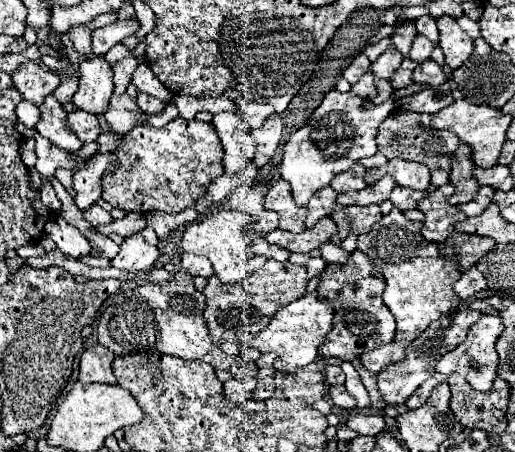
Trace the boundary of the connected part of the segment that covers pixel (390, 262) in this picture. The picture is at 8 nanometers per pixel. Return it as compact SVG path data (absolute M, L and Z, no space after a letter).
M392 209L376 225L372 225L372 229L366 235L358 237L358 249L368 253L372 263L380 267L386 279L384 303L398 323L396 337L390 345L360 355L364 367L374 373L378 373L388 363L400 361L404 357L404 347L408 347L432 321L440 319L446 313L452 313L460 303L452 289L454 281L462 275L460 265L456 265L456 259L440 257L438 245L432 241L424 241L420 225L424 223L410 221L404 213Z

